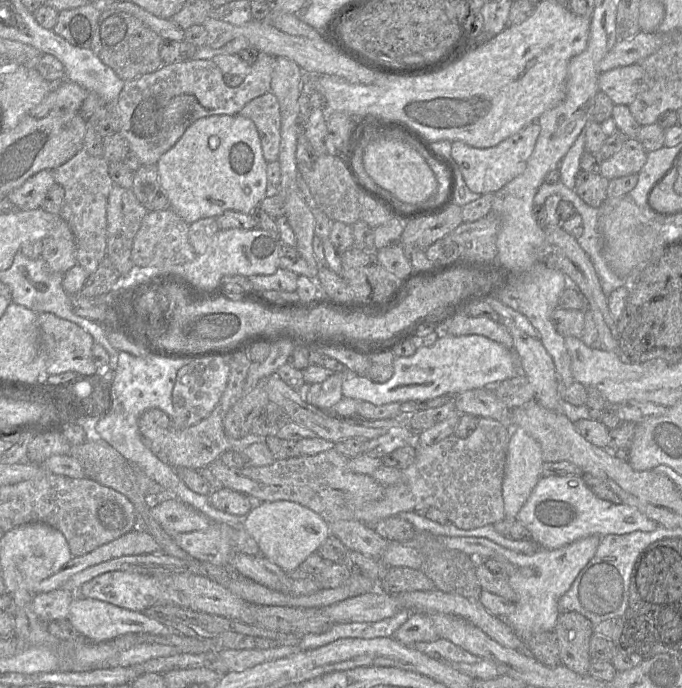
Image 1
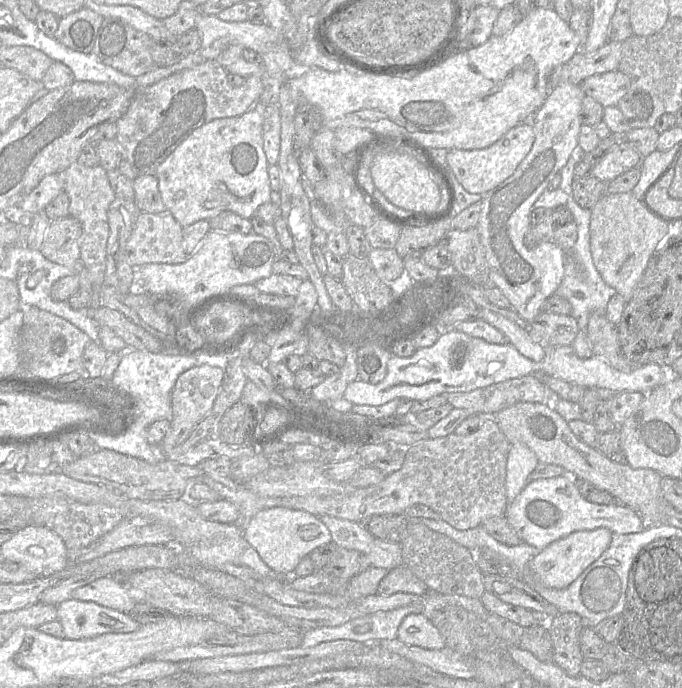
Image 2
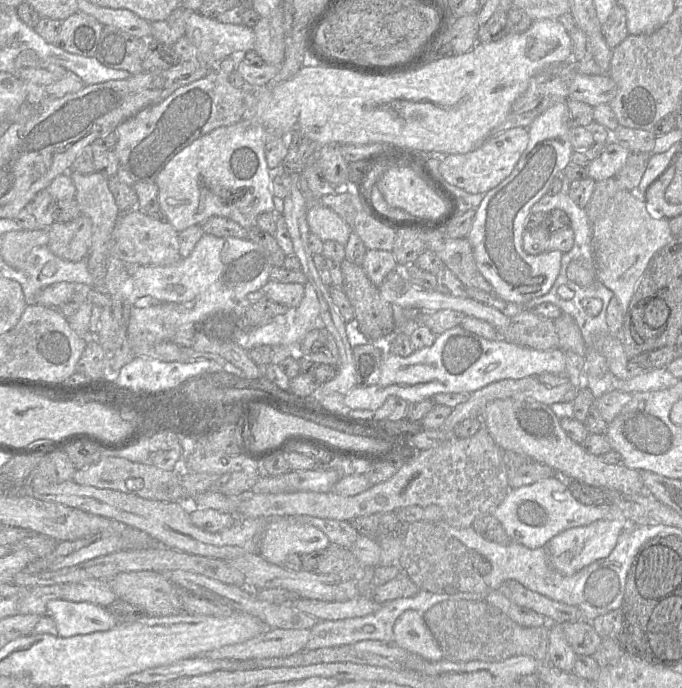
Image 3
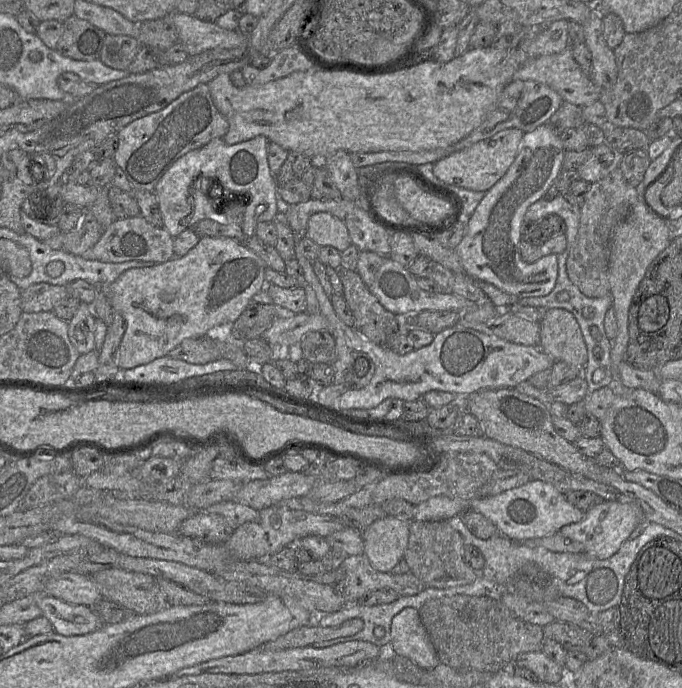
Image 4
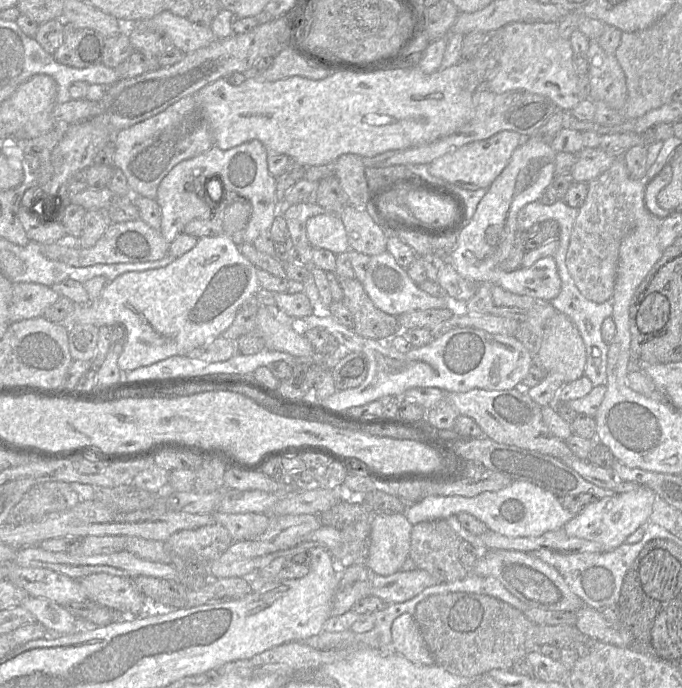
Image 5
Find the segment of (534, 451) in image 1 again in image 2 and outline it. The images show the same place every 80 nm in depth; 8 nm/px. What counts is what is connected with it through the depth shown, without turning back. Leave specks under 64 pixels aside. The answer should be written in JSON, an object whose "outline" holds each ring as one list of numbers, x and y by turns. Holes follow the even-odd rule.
{"outline":[[516,443,510,446,506,467,506,496,512,503,529,482,529,475,539,463,535,453,527,446]]}

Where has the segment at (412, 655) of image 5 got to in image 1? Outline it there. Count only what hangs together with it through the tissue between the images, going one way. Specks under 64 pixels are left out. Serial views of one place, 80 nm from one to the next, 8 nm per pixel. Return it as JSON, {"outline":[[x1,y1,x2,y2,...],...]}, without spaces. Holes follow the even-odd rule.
{"outline":[[412,612,408,620,395,632,393,638,406,646,439,639,429,615]]}

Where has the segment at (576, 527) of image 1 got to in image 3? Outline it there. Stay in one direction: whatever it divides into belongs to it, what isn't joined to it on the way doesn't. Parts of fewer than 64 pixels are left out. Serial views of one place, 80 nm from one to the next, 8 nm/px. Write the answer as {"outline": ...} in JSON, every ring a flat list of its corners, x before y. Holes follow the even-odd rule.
{"outline":[[556,476,510,489,493,515,501,522,511,541,532,549,545,547,551,538,567,529,587,526,601,519,622,520,624,530,640,526,627,519,622,510,615,505,590,506,578,502,572,496,567,482]]}

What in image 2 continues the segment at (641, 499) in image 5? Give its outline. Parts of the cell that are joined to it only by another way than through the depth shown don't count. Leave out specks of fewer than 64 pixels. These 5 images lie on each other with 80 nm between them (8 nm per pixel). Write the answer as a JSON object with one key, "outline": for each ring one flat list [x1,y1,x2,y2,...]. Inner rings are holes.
{"outline":[[607,528,573,532,541,550,529,562,529,569,545,587,566,588,603,554,611,543,612,535]]}

